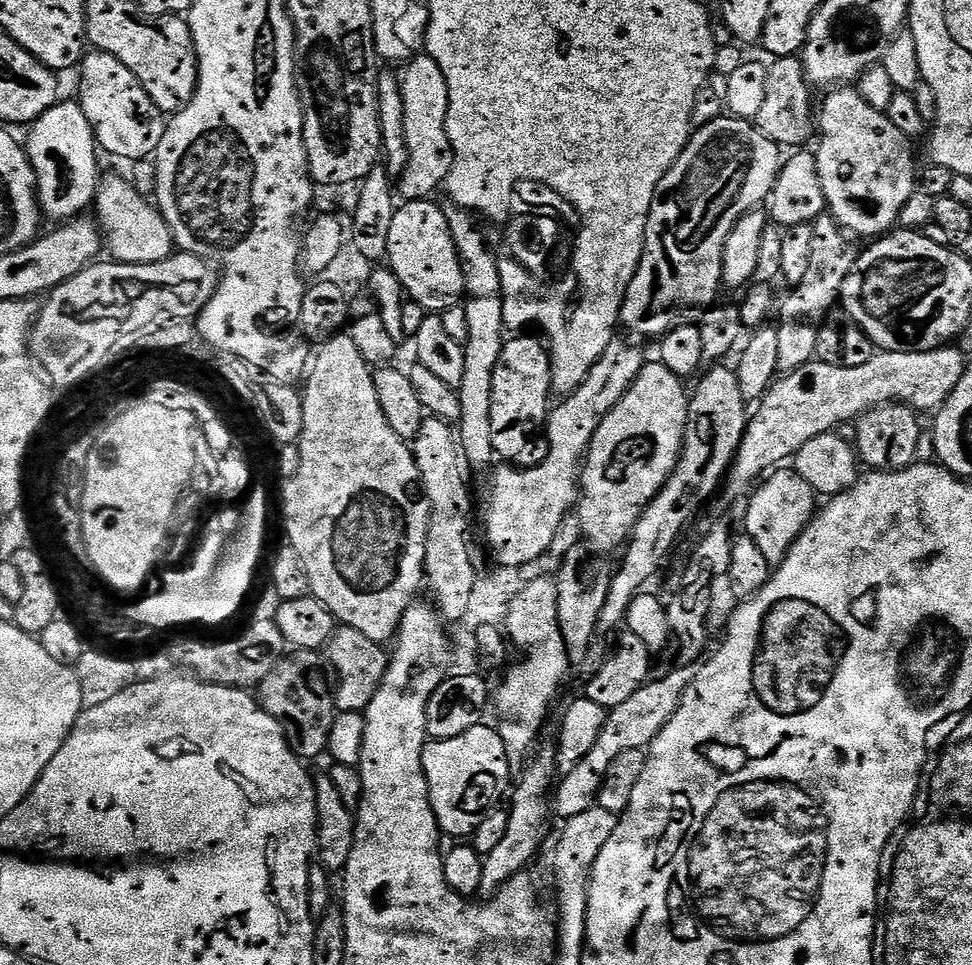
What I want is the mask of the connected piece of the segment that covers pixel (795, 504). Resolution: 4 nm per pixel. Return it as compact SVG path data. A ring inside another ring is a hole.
M792 466L777 467L751 493L744 510L744 523L742 528L746 535L754 538L754 542L758 545L758 550L762 550L766 562L770 562L773 566L778 566L783 562L788 551L794 546L794 542L804 533L806 526L812 521L813 516L816 515L818 511L818 503L816 504L816 500L818 501L818 494L813 490L812 484L806 482L806 478L802 478L802 474L798 474L795 467Z

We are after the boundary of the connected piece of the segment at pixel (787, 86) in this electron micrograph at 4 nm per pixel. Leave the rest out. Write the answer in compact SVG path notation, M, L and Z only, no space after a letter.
M799 55L778 56L768 64L766 78L766 103L755 118L756 128L766 138L779 144L781 149L796 150L814 136L814 106L812 110L813 85L808 82L804 61Z

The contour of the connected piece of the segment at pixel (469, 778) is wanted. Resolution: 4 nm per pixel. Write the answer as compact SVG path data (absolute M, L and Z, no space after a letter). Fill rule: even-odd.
M481 722L478 726L466 730L466 734L458 734L458 738L429 739L422 754L422 770L426 774L430 802L441 833L445 837L472 838L490 809L499 805L501 803L499 800L503 796L505 799L510 781L513 779L511 767L513 768L513 765L506 754L504 739L495 727L487 728L487 723Z

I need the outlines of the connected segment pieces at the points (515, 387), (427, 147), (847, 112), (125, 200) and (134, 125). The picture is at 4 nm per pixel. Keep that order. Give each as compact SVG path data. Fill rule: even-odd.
M516 334L505 339L502 358L498 358L498 366L494 366L494 382L492 383L492 401L490 402L490 442L494 446L496 456L504 462L516 462L528 448L532 435L545 427L550 403L548 396L552 392L552 357L545 345L540 344L528 334Z
M427 54L417 55L415 58L407 61L405 72L402 72L402 87L404 90L404 105L406 106L406 146L408 147L408 165L406 170L400 177L398 177L398 192L401 196L404 195L403 199L405 201L409 200L426 200L429 199L433 194L432 191L435 188L439 189L444 183L444 179L450 174L450 170L454 166L454 150L450 146L450 138L446 134L446 114L448 113L448 87L446 86L446 78L442 74L442 70L438 66L438 62L432 59L431 56Z
M836 86L825 96L828 97L824 100L824 106L821 110L819 107L818 110L818 140L820 136L820 145L815 145L814 151L816 153L816 161L818 162L818 178L822 182L824 203L827 211L836 219L836 223L853 237L859 238L859 236L868 236L867 238L879 238L897 227L902 206L906 206L907 200L910 199L910 194L914 194L918 190L916 156L912 153L912 148L914 148L913 141L909 140L906 134L902 134L902 130L898 130L894 127L894 122L890 122L887 112L874 110L874 106L870 106L870 102L866 102L866 98L862 98L862 94L855 87Z
M110 174L101 181L94 201L94 214L97 225L105 234L106 250L109 250L111 259L117 263L153 264L164 261L175 251L170 228L159 209L145 195L140 194L133 183L121 177Z
M89 51L78 65L80 72L80 96L78 102L96 134L96 143L110 154L118 154L130 159L155 157L158 142L166 127L165 113L160 111L146 94L144 87L134 78L118 58L105 52Z

